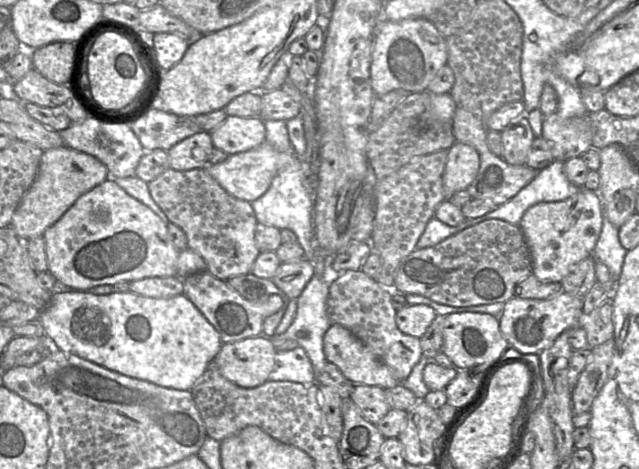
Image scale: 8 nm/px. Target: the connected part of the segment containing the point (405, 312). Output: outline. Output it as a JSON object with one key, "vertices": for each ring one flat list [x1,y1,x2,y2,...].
{"vertices":[[408,304,396,311,395,322,404,334,421,338,436,316,435,310,430,306]]}

